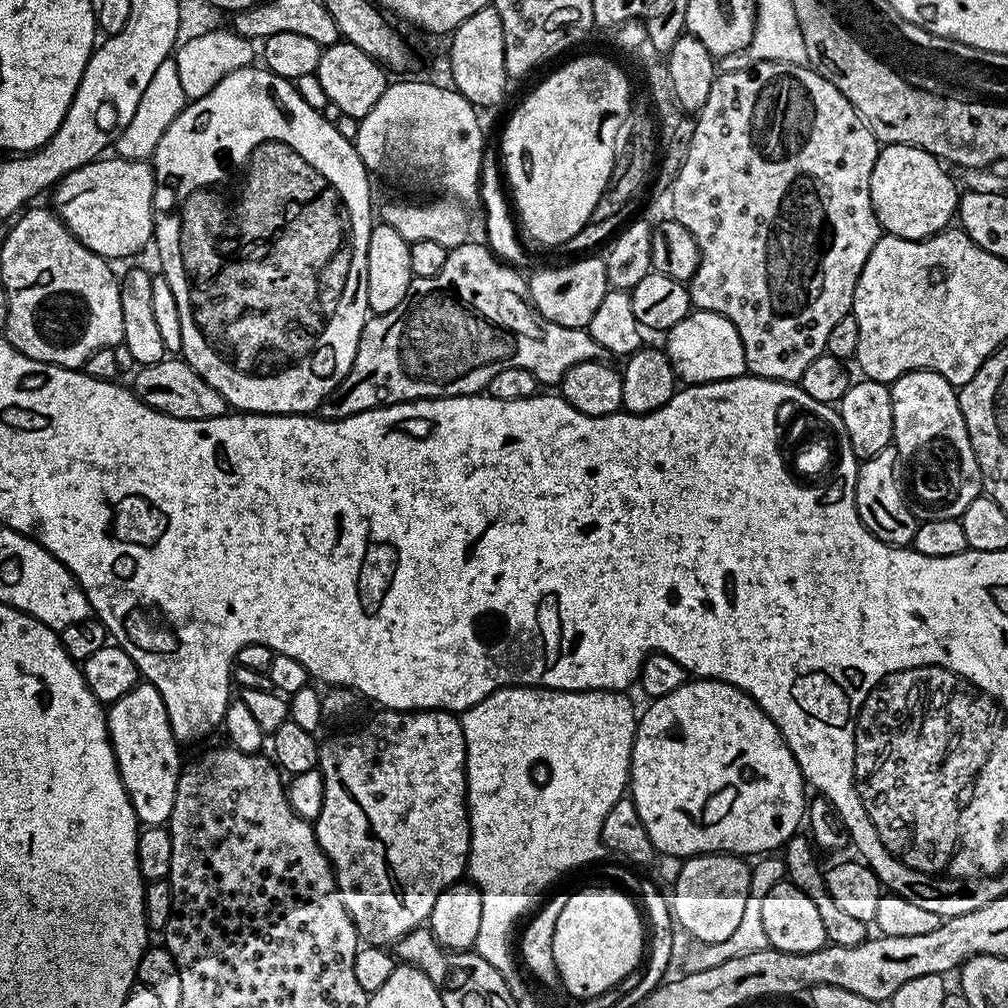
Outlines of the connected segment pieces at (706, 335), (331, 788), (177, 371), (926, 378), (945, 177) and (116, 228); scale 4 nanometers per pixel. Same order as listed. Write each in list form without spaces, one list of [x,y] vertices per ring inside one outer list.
[[[692,310],[666,332],[666,338],[670,366],[676,371],[677,381],[685,385],[733,380],[748,372],[742,338],[738,338],[734,322],[722,318],[722,314]]]
[[[380,710],[365,728],[349,736],[332,736],[320,744],[318,765],[324,779],[321,812],[314,821],[316,837],[332,863],[332,873],[342,894],[342,906],[350,914],[356,935],[368,946],[392,946],[415,928],[423,928],[434,910],[434,902],[442,890],[457,883],[465,875],[470,850],[470,822],[468,821],[468,775],[466,774],[466,742],[459,719],[447,710]]]
[[[165,358],[135,370],[136,381],[131,381],[130,384],[132,391],[138,399],[146,402],[146,406],[162,414],[183,420],[209,420],[223,416],[229,411],[222,394],[218,394],[218,390],[214,390],[214,386],[210,386],[210,382],[198,375],[183,358]]]
[[[907,372],[892,381],[892,409],[894,410],[894,430],[892,444],[901,457],[911,458],[912,448],[916,444],[924,444],[924,440],[932,440],[932,436],[944,436],[952,448],[956,448],[956,476],[960,476],[960,492],[968,488],[968,501],[982,495],[978,458],[974,458],[974,450],[970,442],[970,434],[966,430],[966,422],[962,418],[960,398],[957,389],[942,374],[937,372]]]
[[[909,144],[883,145],[870,174],[870,202],[881,229],[907,240],[926,240],[945,231],[958,212],[961,193],[941,161]]]
[[[97,158],[86,166],[66,174],[51,193],[54,211],[94,254],[109,262],[117,262],[123,256],[132,256],[149,247],[154,236],[152,227],[152,203],[156,189],[156,174],[151,163],[142,160]]]

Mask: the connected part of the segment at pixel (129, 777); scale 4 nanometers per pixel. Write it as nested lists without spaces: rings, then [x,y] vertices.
[[[141,682],[134,690],[115,700],[106,715],[116,765],[136,811],[137,821],[144,826],[167,825],[174,810],[174,794],[182,771],[181,745],[172,733],[168,711],[158,690],[153,684]]]

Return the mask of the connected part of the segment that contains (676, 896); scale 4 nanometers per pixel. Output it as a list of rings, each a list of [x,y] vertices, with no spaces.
[[[704,853],[687,857],[672,883],[670,910],[677,922],[697,943],[713,944],[724,942],[739,925],[749,896],[752,870],[741,857],[731,853]]]

